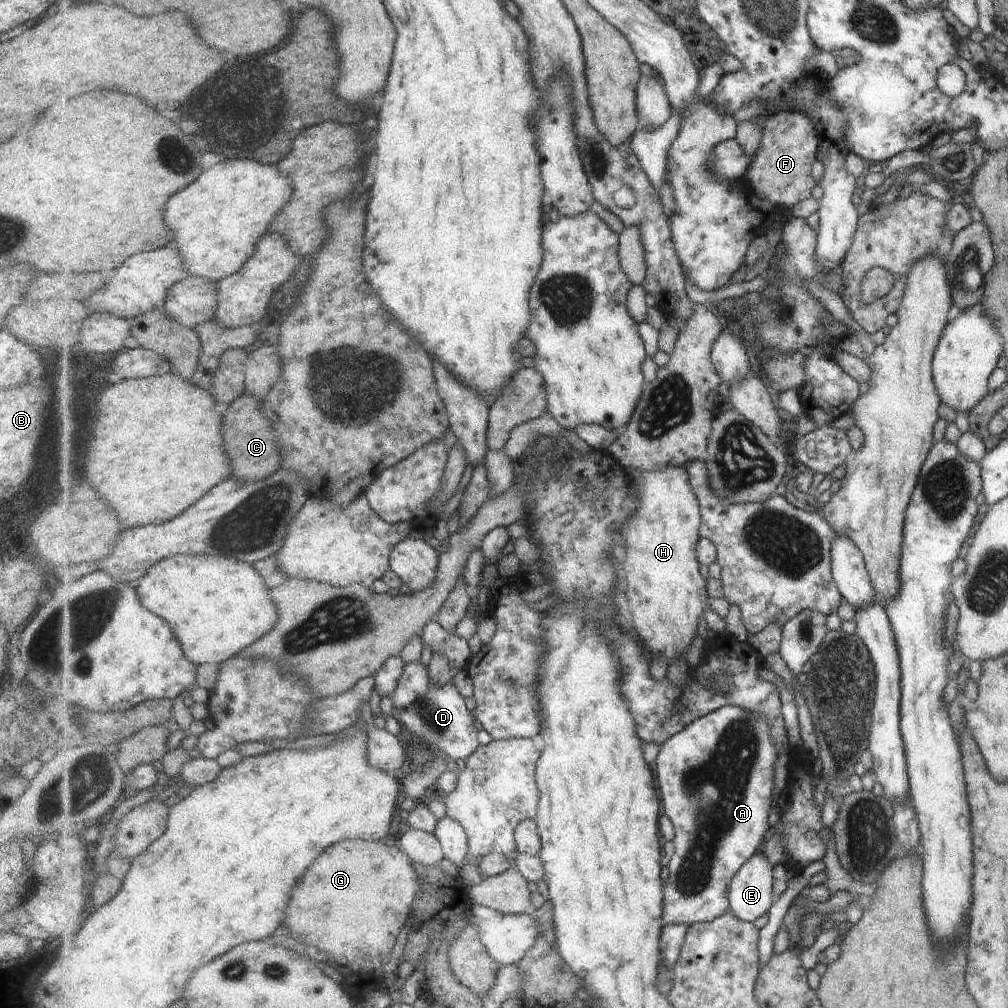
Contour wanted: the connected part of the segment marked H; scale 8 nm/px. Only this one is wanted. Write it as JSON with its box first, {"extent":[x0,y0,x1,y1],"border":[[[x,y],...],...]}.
{"extent":[620,467,707,666],"border":[[[667,467],[659,471],[640,471],[626,468],[631,476],[632,485],[640,492],[642,505],[630,522],[620,529],[625,540],[627,558],[621,564],[628,582],[628,603],[635,617],[635,626],[641,640],[645,642],[650,658],[659,657],[671,666],[677,658],[685,656],[691,648],[695,634],[699,632],[699,618],[704,618],[707,610],[707,581],[699,572],[698,542],[703,520],[700,500],[690,486],[690,476],[684,467]]]}

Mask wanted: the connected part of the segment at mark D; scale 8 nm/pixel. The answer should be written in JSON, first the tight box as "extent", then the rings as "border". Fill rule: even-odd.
{"extent":[391,661,481,760],"border":[[[420,661],[406,664],[398,689],[391,698],[399,712],[399,722],[411,733],[412,738],[421,739],[427,748],[439,750],[453,759],[466,760],[481,746],[479,730],[475,726],[476,718],[465,706],[465,698],[452,682],[442,687],[434,685],[430,672]]]}

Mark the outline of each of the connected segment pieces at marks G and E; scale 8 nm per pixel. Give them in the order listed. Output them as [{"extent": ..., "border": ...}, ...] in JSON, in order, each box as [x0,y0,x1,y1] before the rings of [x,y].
[{"extent":[287,840,421,1004],"border":[[[343,840],[327,848],[307,870],[293,894],[287,924],[305,938],[305,944],[327,950],[343,976],[341,984],[359,1004],[367,1004],[375,992],[385,991],[387,976],[383,976],[383,968],[391,964],[391,956],[399,948],[403,924],[407,924],[421,890],[413,862],[397,841],[389,846],[383,842]]]},{"extent":[730,852,773,922],"border":[[[763,852],[755,853],[741,867],[730,886],[732,912],[741,920],[755,922],[773,906],[773,866]]]}]

